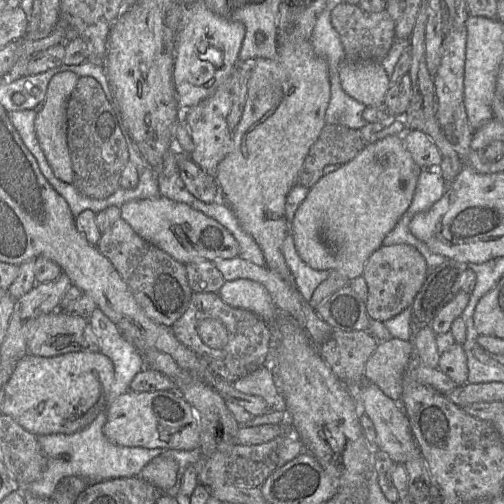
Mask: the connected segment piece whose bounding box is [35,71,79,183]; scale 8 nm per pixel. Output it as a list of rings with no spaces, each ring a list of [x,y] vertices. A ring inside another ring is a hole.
[[[64,71],[54,75],[49,81],[46,99],[41,111],[35,119],[35,131],[44,155],[55,176],[63,182],[72,183],[73,169],[67,142],[67,102],[79,76],[72,71]]]

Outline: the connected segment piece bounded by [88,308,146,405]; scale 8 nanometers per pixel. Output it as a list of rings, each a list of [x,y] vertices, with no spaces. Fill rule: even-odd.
[[[96,308],[88,319],[98,338],[99,352],[111,359],[114,381],[107,395],[107,405],[129,390],[135,375],[146,367],[143,355],[129,343],[117,326]]]

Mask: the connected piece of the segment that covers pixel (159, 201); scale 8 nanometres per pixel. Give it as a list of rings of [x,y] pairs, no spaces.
[[[158,196],[127,202],[120,209],[121,218],[140,237],[183,264],[199,260],[214,262],[217,259],[231,259],[239,255],[239,244],[228,229],[183,202]]]

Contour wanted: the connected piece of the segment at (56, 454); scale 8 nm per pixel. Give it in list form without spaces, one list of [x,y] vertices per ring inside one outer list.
[[[102,411],[84,429],[71,433],[37,435],[37,441],[47,458],[47,465],[41,477],[32,482],[26,490],[42,499],[51,499],[58,483],[65,477],[82,478],[87,485],[115,478],[138,477],[142,468],[154,457],[162,454],[162,448],[126,447],[111,443],[103,433],[106,412]]]

